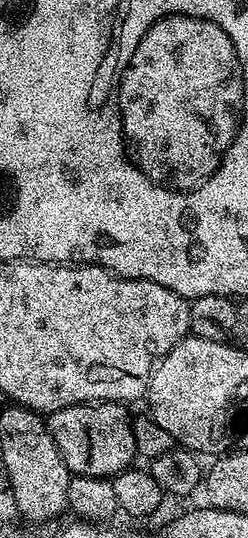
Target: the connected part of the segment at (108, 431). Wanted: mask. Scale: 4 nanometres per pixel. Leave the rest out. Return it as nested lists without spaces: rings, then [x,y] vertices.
[[[85,403],[71,405],[51,414],[52,438],[69,474],[111,479],[137,460],[132,430],[133,418],[128,417],[124,409],[127,408],[120,403]]]

